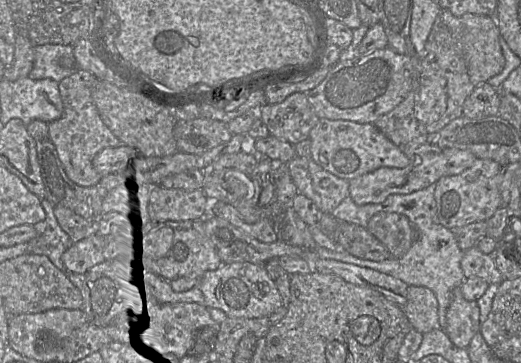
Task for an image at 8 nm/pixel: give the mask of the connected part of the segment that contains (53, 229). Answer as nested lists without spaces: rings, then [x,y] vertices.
[[[42,199],[41,206],[45,213],[45,219],[33,225],[37,236],[25,243],[28,246],[28,254],[46,256],[58,270],[67,272],[61,256],[71,245],[69,237],[59,227],[52,204],[47,199]]]

